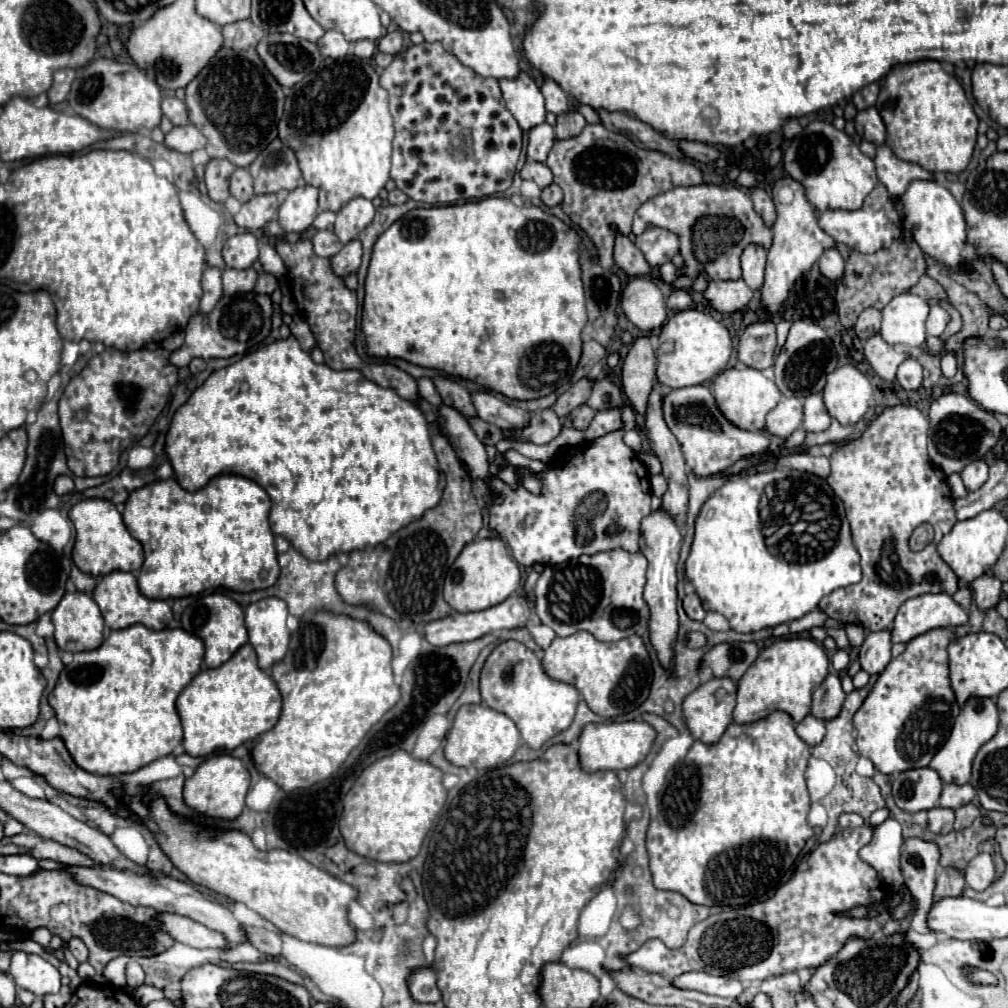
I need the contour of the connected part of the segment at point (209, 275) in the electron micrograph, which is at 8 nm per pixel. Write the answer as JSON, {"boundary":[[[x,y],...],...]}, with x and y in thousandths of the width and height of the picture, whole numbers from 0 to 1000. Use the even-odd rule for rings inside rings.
{"boundary":[[[205,266],[201,270],[201,278],[199,278],[199,284],[201,284],[201,296],[199,296],[199,310],[205,312],[209,310],[209,306],[213,306],[215,298],[221,294],[221,282],[219,282],[219,268],[217,266]]]}

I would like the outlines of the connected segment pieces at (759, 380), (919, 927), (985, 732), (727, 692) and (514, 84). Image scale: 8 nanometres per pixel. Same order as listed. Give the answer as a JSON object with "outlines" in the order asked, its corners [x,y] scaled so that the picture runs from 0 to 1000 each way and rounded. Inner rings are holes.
{"outlines":[[[[721,365],[717,367],[705,381],[705,387],[709,391],[709,397],[715,405],[715,409],[725,417],[729,423],[737,427],[757,427],[759,425],[759,413],[771,403],[775,389],[769,383],[765,375],[761,375],[755,367],[751,365]]],[[[898,831],[894,841],[894,869],[898,873],[898,881],[910,891],[912,905],[904,913],[904,921],[908,925],[926,925],[920,921],[920,905],[926,897],[928,883],[928,867],[932,863],[932,839],[928,835],[916,831]]],[[[961,692],[953,700],[953,706],[945,718],[945,724],[943,724],[939,738],[936,738],[936,742],[926,750],[922,760],[932,766],[934,774],[938,778],[939,778],[939,774],[947,774],[947,778],[959,778],[963,772],[965,752],[967,752],[969,744],[987,730],[989,718],[991,718],[991,706],[989,706],[989,700],[983,692]]],[[[717,671],[695,679],[680,692],[678,708],[689,734],[709,738],[717,730],[719,722],[725,718],[729,688],[729,675]]],[[[515,71],[513,77],[495,79],[499,99],[503,109],[511,115],[515,125],[525,131],[529,125],[541,121],[541,101],[535,85],[527,79],[523,71]]]]}

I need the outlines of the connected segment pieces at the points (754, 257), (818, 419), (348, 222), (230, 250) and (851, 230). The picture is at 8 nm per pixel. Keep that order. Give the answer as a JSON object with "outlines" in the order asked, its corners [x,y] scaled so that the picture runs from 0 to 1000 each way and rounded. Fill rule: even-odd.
{"outlines":[[[[743,242],[737,252],[735,252],[735,268],[737,268],[737,278],[745,288],[755,286],[757,274],[759,274],[759,258],[761,250],[753,242]]],[[[805,391],[799,395],[799,415],[797,425],[801,429],[814,429],[820,427],[824,421],[824,413],[816,401],[814,391]]],[[[350,196],[334,210],[334,218],[332,218],[334,224],[330,226],[330,230],[340,242],[344,242],[352,238],[356,230],[368,222],[370,212],[372,212],[372,204],[368,202],[368,198]]],[[[249,230],[229,234],[221,244],[221,256],[227,266],[235,268],[249,266],[255,254],[257,254],[257,238]]],[[[870,183],[866,190],[858,196],[856,204],[850,208],[820,208],[813,214],[813,224],[832,242],[838,242],[844,248],[866,252],[874,246],[880,246],[886,242],[886,238],[896,234],[894,216],[888,208],[888,202],[876,183]]]]}

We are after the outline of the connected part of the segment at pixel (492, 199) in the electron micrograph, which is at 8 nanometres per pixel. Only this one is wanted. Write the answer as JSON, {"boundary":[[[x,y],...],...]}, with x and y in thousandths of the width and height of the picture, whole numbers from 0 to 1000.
{"boundary":[[[485,194],[479,198],[449,204],[406,208],[400,216],[390,220],[370,244],[370,256],[362,278],[362,300],[358,313],[358,327],[364,333],[364,351],[372,355],[400,355],[414,363],[432,365],[447,373],[457,373],[477,381],[479,385],[497,389],[499,393],[509,397],[529,397],[551,389],[555,383],[564,381],[568,375],[570,363],[576,353],[576,327],[582,319],[574,244],[576,234],[553,214],[543,212],[529,202],[511,204],[505,196],[499,194]]]}

